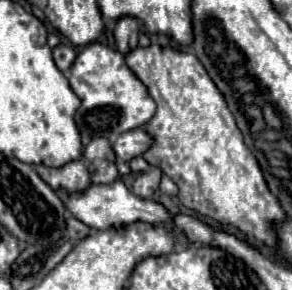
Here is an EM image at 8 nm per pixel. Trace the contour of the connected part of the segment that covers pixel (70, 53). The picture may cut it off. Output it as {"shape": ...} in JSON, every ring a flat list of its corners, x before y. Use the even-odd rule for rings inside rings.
{"shape":[[59,44,53,48,53,60,61,72,67,72,75,60,75,50,69,44]]}

